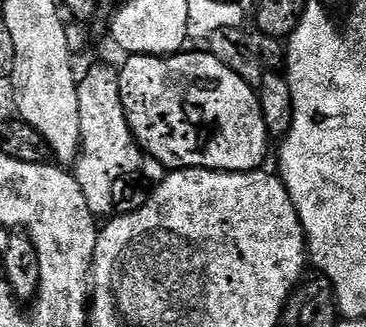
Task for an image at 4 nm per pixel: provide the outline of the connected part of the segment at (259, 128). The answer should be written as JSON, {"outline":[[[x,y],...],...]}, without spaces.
{"outline":[[[179,52],[167,57],[148,54],[132,54],[118,70],[120,100],[134,139],[147,155],[150,154],[166,168],[197,168],[221,170],[242,174],[245,170],[256,170],[266,158],[266,145],[272,142],[266,132],[264,116],[258,103],[255,87],[240,80],[232,68],[224,68],[216,56],[208,52],[186,54]]]}

